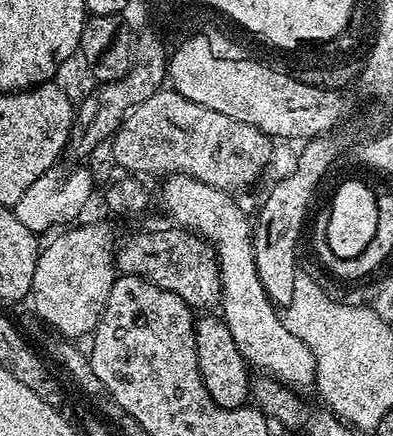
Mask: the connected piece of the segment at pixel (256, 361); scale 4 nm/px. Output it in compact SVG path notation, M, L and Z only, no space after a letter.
M170 176L163 181L164 189L160 192L160 200L164 203L164 208L168 211L168 216L173 225L177 228L185 228L188 232L195 232L196 235L204 237L205 240L211 244L212 248L216 251L216 261L220 267L220 303L218 305L219 311L222 313L222 319L224 325L230 330L230 334L234 334L234 342L238 342L238 350L244 356L244 359L248 361L249 365L253 369L257 368L257 373L264 374L277 379L282 384L287 384L289 388L293 390L304 390L300 388L311 389L316 383L316 363L314 362L314 354L310 354L310 346L306 346L306 342L302 342L302 338L294 338L294 334L290 334L290 330L285 326L282 319L281 313L278 311L277 305L273 304L271 300L268 299L266 290L262 286L262 282L258 278L258 266L254 262L254 246L252 245L254 239L254 224L238 205L235 204L233 197L229 193L223 192L220 188L215 188L214 186L206 186L206 182L198 182L194 178L189 176Z

